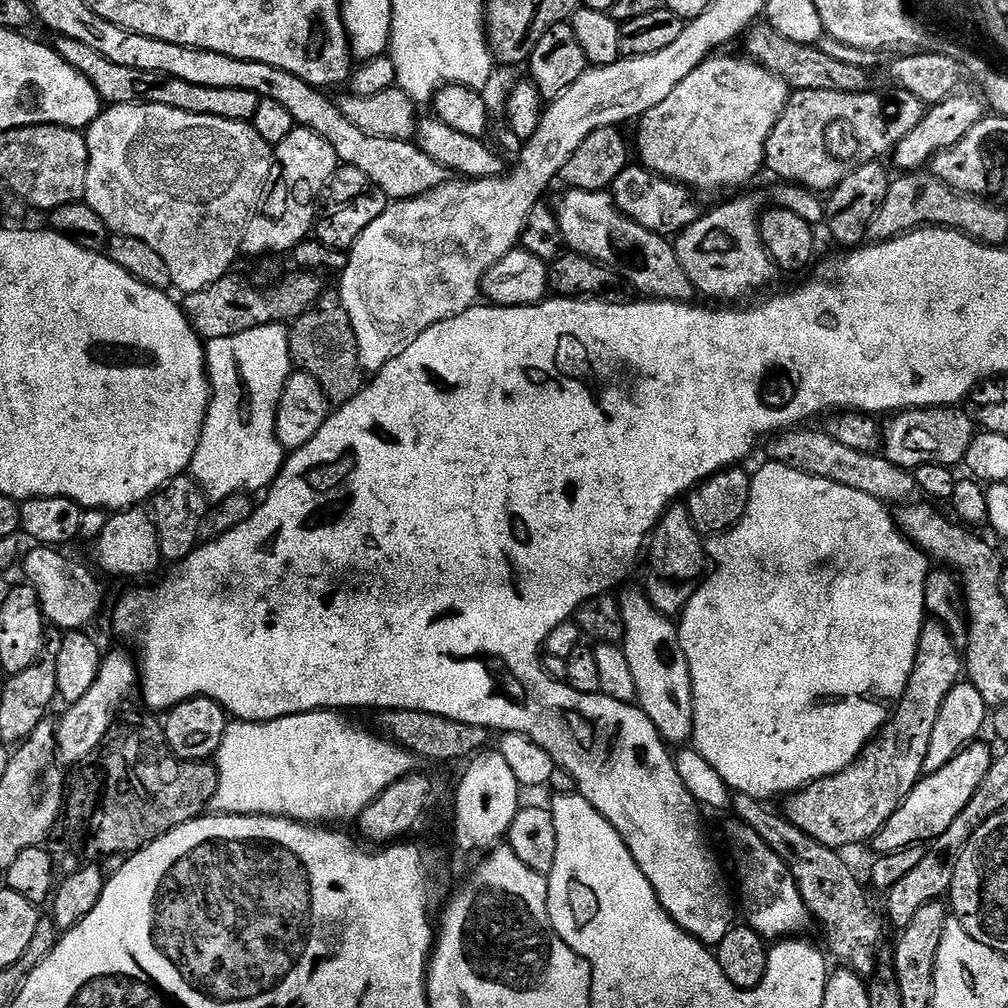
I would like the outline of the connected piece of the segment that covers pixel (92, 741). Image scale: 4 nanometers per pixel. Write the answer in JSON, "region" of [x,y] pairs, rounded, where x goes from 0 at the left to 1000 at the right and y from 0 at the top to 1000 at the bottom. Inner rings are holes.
{"region":[[[111,647],[108,651],[106,648],[99,656],[99,668],[93,681],[89,681],[89,688],[77,692],[75,698],[66,699],[67,707],[59,711],[56,719],[56,744],[64,759],[78,760],[103,735],[104,728],[110,724],[120,705],[119,697],[130,688],[134,679],[136,682],[137,659],[132,652],[131,655],[123,647]]]}

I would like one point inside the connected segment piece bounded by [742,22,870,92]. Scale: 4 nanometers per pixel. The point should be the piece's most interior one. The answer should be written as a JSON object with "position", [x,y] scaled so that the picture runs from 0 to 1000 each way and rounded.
{"position":[797,66]}

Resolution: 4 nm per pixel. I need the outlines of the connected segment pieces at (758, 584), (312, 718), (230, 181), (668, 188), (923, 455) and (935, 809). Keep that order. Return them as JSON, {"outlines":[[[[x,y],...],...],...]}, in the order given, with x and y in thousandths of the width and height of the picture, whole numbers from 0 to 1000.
{"outlines":[[[[761,458],[755,462],[751,468],[745,469],[746,481],[744,482],[744,498],[740,498],[740,510],[736,510],[736,514],[722,527],[707,531],[701,537],[700,548],[710,559],[710,564],[701,568],[700,574],[691,582],[690,588],[683,594],[683,599],[679,602],[678,607],[673,612],[673,622],[675,624],[675,636],[677,637],[677,645],[683,654],[685,661],[685,673],[687,674],[687,684],[688,685],[688,741],[691,746],[696,748],[696,752],[700,752],[700,756],[704,756],[704,760],[708,760],[708,764],[712,764],[712,768],[722,777],[723,783],[727,787],[735,786],[736,788],[744,788],[748,792],[762,796],[765,790],[777,791],[779,788],[785,788],[799,782],[801,778],[807,778],[809,774],[814,774],[820,770],[831,768],[835,764],[839,764],[839,760],[843,760],[848,754],[854,753],[857,742],[868,731],[869,727],[876,722],[877,717],[885,709],[889,697],[895,692],[895,688],[899,685],[899,677],[903,673],[903,669],[907,665],[907,653],[911,645],[911,633],[913,626],[919,614],[919,604],[917,594],[919,593],[919,577],[923,566],[922,553],[918,552],[896,528],[893,527],[892,520],[889,519],[886,509],[880,508],[878,497],[868,496],[863,490],[855,490],[855,486],[843,486],[843,482],[831,482],[831,478],[823,478],[819,474],[812,474],[808,470],[800,470],[796,466],[788,466],[779,460],[769,458]]],[[[322,704],[319,706],[301,706],[275,714],[261,714],[260,716],[234,714],[227,717],[224,728],[220,732],[220,740],[214,745],[212,751],[212,757],[216,764],[216,784],[212,788],[209,801],[215,807],[224,810],[284,810],[287,813],[296,813],[300,817],[311,819],[329,819],[332,818],[332,813],[352,814],[357,806],[363,804],[363,800],[367,800],[367,796],[371,796],[371,792],[375,792],[375,788],[379,788],[379,784],[391,780],[391,776],[395,776],[400,770],[408,768],[414,761],[415,754],[412,749],[401,741],[397,741],[396,738],[390,737],[389,734],[374,728],[372,725],[370,725],[371,727],[364,726],[359,719],[352,718],[351,715],[344,714],[341,710],[344,709],[333,704]]],[[[112,103],[104,106],[100,110],[99,116],[88,123],[85,128],[87,136],[87,168],[85,169],[85,188],[83,189],[83,198],[89,203],[97,212],[97,216],[101,216],[101,220],[105,220],[108,231],[117,234],[128,234],[129,236],[137,236],[141,240],[145,240],[145,244],[151,245],[156,252],[158,252],[165,260],[165,265],[169,268],[169,276],[171,277],[171,286],[177,288],[180,286],[180,291],[186,292],[188,290],[195,290],[201,286],[207,286],[212,280],[216,280],[221,274],[227,273],[231,269],[230,261],[234,257],[239,257],[240,247],[242,245],[242,233],[246,227],[246,221],[250,219],[250,215],[256,209],[256,203],[260,197],[262,188],[262,182],[266,180],[266,174],[270,168],[270,161],[272,158],[271,144],[264,142],[260,137],[260,133],[256,133],[256,129],[250,127],[249,122],[246,121],[232,121],[224,117],[212,117],[211,115],[201,115],[200,113],[185,113],[185,109],[173,109],[169,105],[157,105],[156,103]]],[[[624,162],[623,166],[613,173],[613,177],[607,182],[607,198],[626,216],[633,224],[641,224],[654,234],[670,236],[675,229],[685,225],[688,219],[696,213],[696,205],[689,198],[688,188],[680,183],[674,183],[671,179],[663,179],[652,171],[636,165],[634,162]]],[[[952,403],[936,405],[900,405],[880,414],[877,426],[875,451],[887,458],[887,462],[907,466],[920,460],[938,460],[950,462],[956,460],[962,440],[966,438],[970,422],[963,408]]],[[[965,736],[951,746],[935,764],[923,766],[914,770],[913,775],[903,784],[903,788],[891,800],[891,804],[875,819],[875,823],[864,833],[864,840],[869,840],[870,846],[886,845],[895,839],[904,837],[917,837],[938,827],[942,815],[954,808],[958,801],[958,796],[966,792],[966,784],[974,780],[974,772],[978,772],[978,764],[982,764],[986,753],[986,746],[983,746],[978,739],[973,736]]]]}

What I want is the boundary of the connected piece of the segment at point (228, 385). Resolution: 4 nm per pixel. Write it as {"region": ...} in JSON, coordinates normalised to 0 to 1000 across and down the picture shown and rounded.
{"region":[[[265,321],[252,327],[228,331],[228,335],[205,338],[206,377],[210,380],[210,394],[206,400],[196,446],[192,446],[188,471],[198,479],[198,484],[207,497],[228,494],[228,490],[237,488],[261,489],[282,462],[284,446],[274,434],[274,412],[280,387],[292,368],[286,331],[287,326],[282,321]]]}

